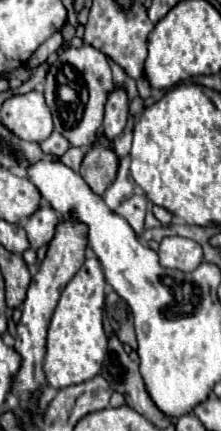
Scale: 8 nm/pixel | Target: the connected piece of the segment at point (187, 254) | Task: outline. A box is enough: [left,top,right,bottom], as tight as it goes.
[158,236,202,272]

